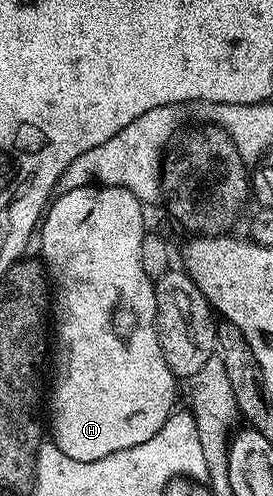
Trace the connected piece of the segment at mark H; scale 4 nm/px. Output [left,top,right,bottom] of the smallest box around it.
[39,185,178,463]

